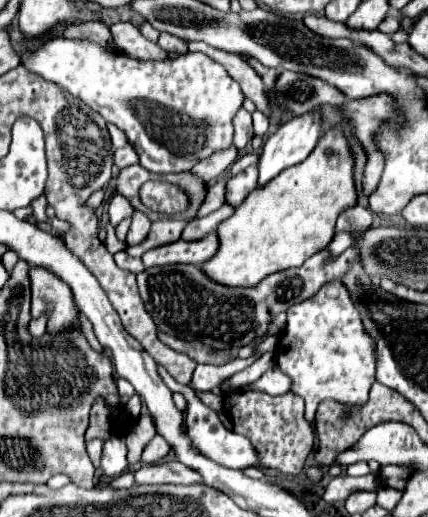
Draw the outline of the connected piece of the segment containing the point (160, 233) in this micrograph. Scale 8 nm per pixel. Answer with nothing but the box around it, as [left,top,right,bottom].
[129,218,189,256]

